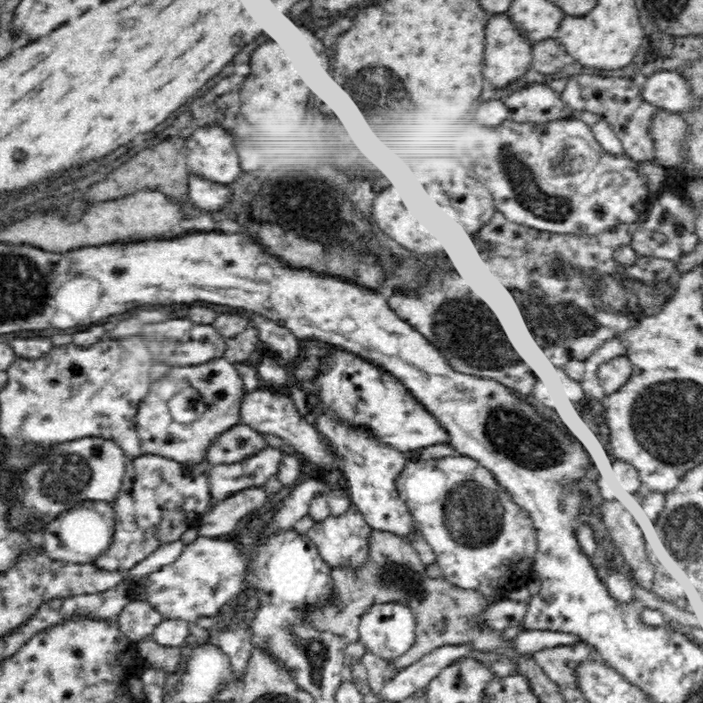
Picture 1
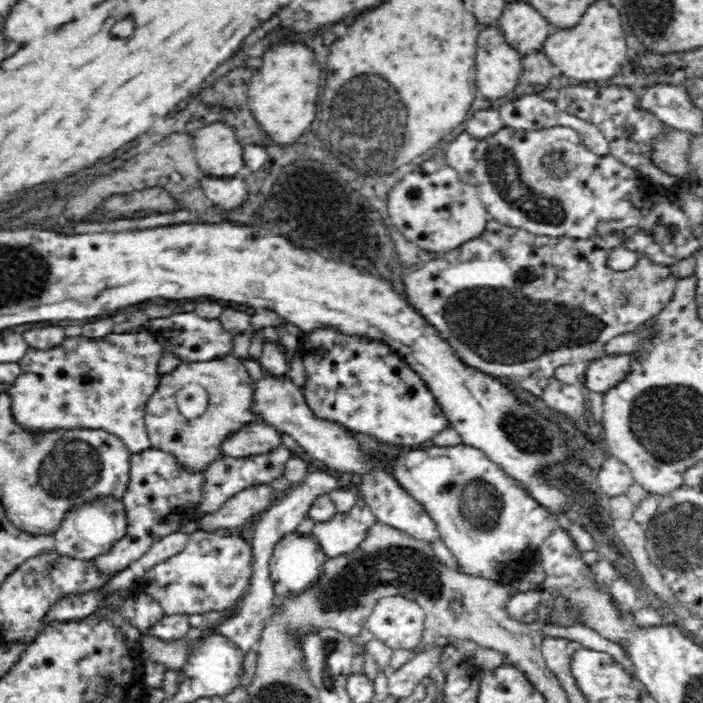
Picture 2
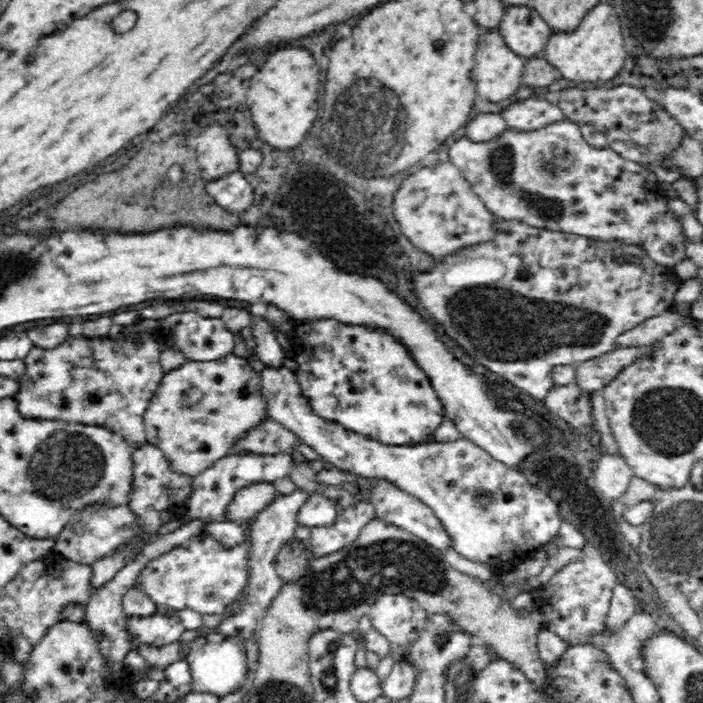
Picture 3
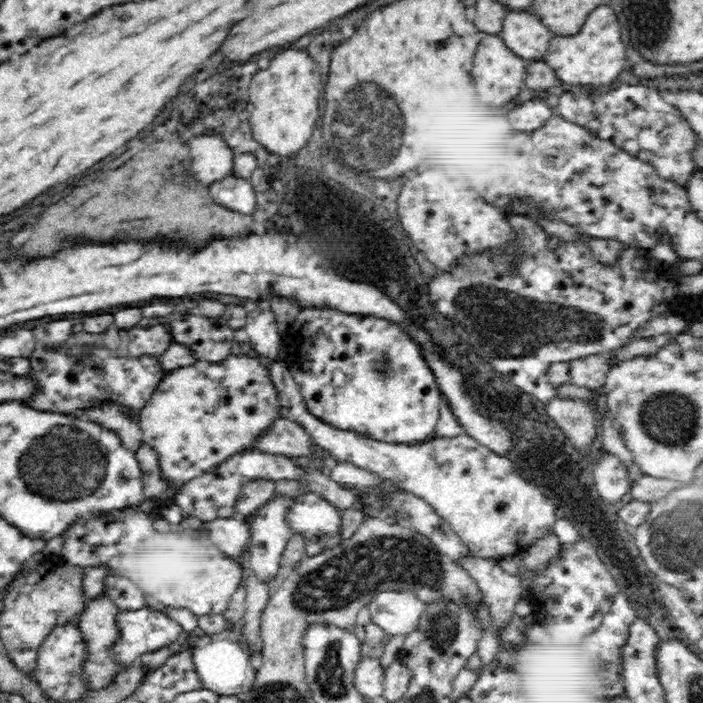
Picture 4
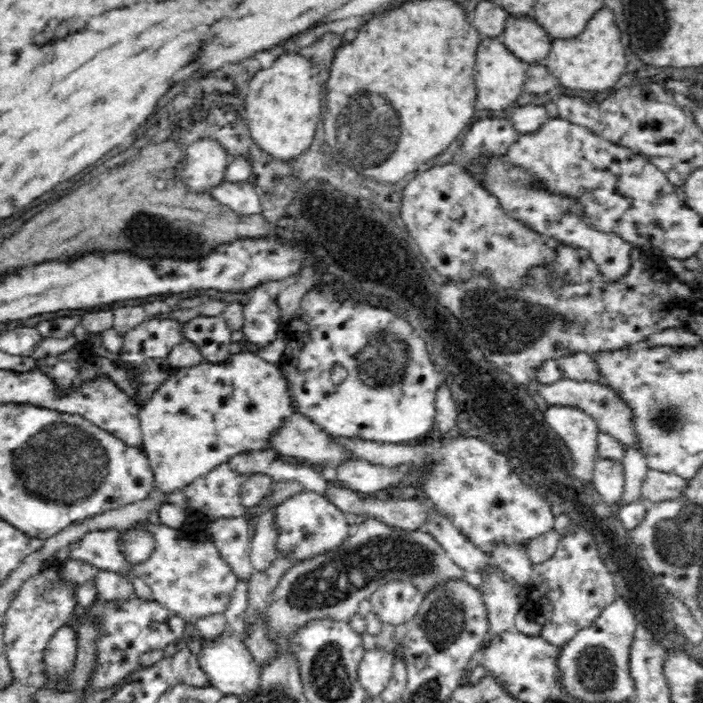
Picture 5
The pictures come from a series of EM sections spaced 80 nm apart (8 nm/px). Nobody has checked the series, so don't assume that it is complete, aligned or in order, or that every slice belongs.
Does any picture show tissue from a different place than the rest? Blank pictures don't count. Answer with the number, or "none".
none

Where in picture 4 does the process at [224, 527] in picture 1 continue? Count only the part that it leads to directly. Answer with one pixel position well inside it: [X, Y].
[257, 493]

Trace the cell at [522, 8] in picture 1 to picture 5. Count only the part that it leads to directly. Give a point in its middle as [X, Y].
[524, 39]

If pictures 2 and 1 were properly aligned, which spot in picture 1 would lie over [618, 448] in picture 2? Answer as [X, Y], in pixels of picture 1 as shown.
[622, 445]

